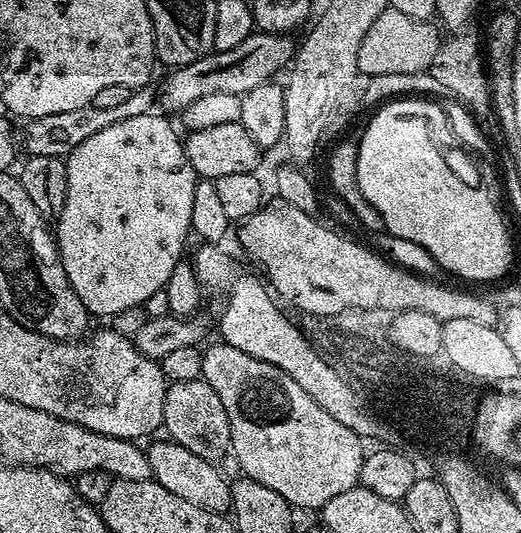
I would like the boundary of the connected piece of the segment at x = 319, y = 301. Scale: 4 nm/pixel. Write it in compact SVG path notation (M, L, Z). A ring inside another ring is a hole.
M284 202L277 203L266 203L255 214L240 221L241 248L265 271L268 287L282 301L285 299L294 304L298 313L329 315L344 308L381 314L419 310L442 322L451 318L468 318L471 322L498 323L499 312L493 309L491 301L473 292L448 288L437 280L416 276L384 260L379 253L364 248L359 241L348 240L335 229L320 224L317 216L303 214L303 210L295 210L295 206Z

